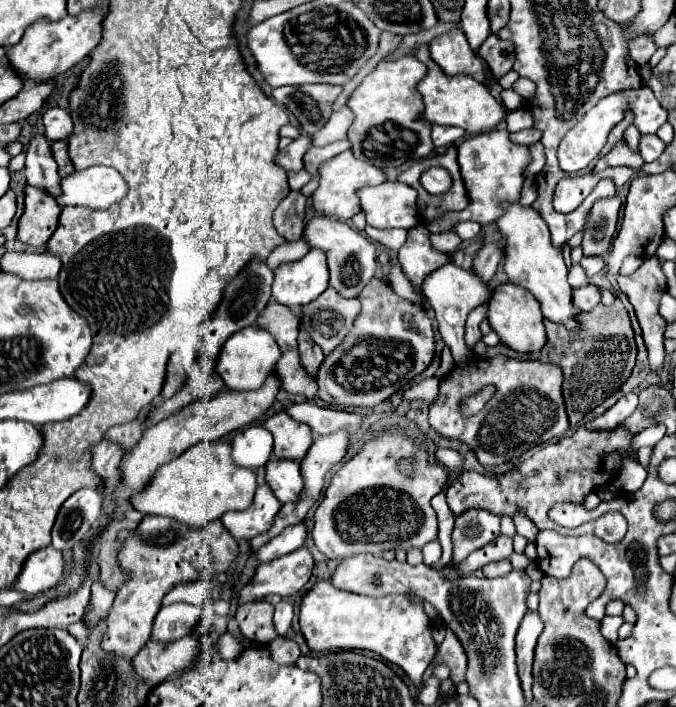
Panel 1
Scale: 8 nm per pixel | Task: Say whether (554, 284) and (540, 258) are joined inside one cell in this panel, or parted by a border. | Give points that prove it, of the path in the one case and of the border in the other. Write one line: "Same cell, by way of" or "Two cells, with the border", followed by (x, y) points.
Same cell, by way of (549, 271)

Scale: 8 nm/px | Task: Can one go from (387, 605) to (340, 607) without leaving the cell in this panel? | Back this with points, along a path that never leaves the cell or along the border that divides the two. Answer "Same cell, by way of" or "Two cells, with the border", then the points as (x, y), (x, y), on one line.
Same cell, by way of (363, 603)

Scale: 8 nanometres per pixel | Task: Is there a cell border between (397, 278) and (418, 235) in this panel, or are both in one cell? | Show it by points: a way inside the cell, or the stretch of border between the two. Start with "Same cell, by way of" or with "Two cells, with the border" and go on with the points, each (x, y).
Two cells, with the border (396, 260), (399, 264), (401, 264), (401, 268), (403, 268), (405, 276), (414, 286), (414, 290), (420, 294)

